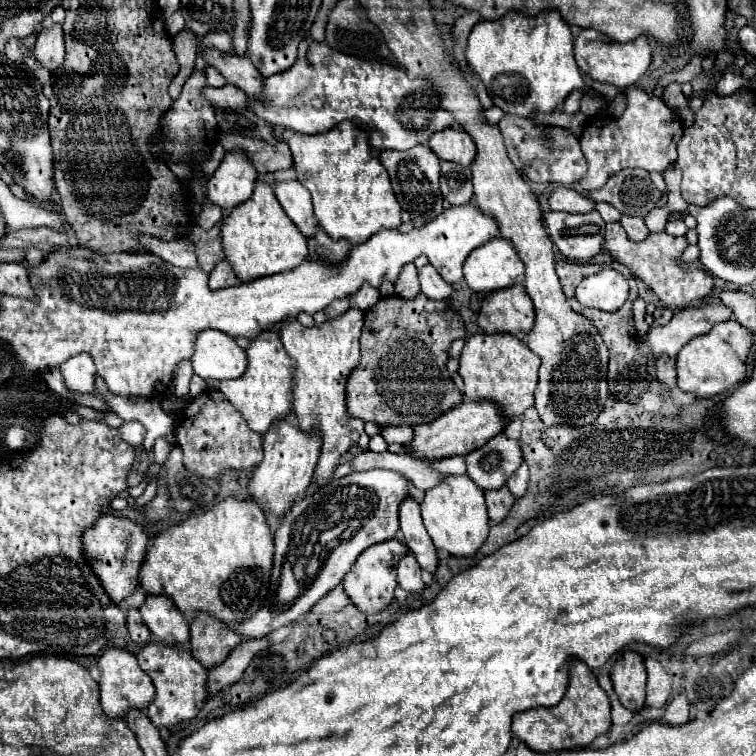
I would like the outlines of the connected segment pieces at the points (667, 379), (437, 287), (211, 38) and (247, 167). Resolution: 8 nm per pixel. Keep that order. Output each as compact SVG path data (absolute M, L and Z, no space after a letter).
M666 354L662 358L656 358L656 378L674 388L676 386L676 358L666 358Z
M424 266L422 270L418 270L420 276L420 284L422 284L422 292L432 298L432 300L448 300L452 294L452 286L446 284L446 280L442 280L442 276L434 270L434 266Z
M214 32L202 36L202 50L206 48L216 48L220 52L226 52L232 48L232 36L228 32Z
M228 152L218 170L208 178L206 202L230 210L246 202L254 190L258 172L242 152Z

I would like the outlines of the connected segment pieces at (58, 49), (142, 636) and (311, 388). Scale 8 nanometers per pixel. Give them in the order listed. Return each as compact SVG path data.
M62 24L42 26L42 30L36 34L34 56L48 70L56 70L64 62L64 32L62 32Z
M130 608L128 614L126 614L126 620L128 620L128 632L130 632L130 638L136 642L136 644L146 644L150 640L150 630L146 628L146 624L142 622L142 616L136 608Z
M350 308L340 318L324 322L322 326L306 328L298 320L284 322L280 328L280 338L292 360L296 360L294 374L294 414L300 430L318 432L322 438L320 458L314 470L316 488L324 488L334 480L334 470L340 464L340 458L356 446L360 434L364 432L364 422L350 418L346 410L346 382L350 372L358 366L360 360L360 332L364 324L364 314L358 308Z

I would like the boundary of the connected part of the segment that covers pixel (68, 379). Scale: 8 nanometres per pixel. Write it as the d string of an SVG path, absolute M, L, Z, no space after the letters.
M78 354L62 362L60 366L64 384L74 394L92 394L96 380L96 366L88 354Z

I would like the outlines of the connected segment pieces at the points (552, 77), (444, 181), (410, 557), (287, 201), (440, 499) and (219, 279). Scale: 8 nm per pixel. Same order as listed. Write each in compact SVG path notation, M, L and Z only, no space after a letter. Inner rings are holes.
M556 10L538 16L508 12L500 20L480 20L468 36L466 60L484 82L494 106L506 114L528 118L534 112L552 112L572 90L584 90L584 80L572 54L570 26Z
M442 162L442 174L440 174L440 190L442 196L450 204L468 204L474 196L472 192L472 172L466 166L460 166L456 162Z
M406 554L400 562L398 562L398 586L404 588L410 594L420 594L424 590L424 582L420 578L420 564L416 562L414 554Z
M290 180L290 182L276 184L274 194L276 194L280 206L284 208L284 212L288 214L288 218L296 224L296 228L306 238L312 238L314 230L316 230L316 218L314 218L314 210L312 210L310 192L306 188L302 188L302 184L298 180Z
M466 474L446 476L446 480L440 486L426 492L424 500L420 502L420 508L422 508L424 526L434 546L438 550L446 550L452 556L474 556L488 536L490 520L486 514L484 492L474 482L470 482Z
M224 260L224 262L218 262L216 268L212 270L210 274L210 280L208 280L208 286L210 290L218 290L218 288L228 288L228 286L236 286L240 280L236 278L232 266Z

